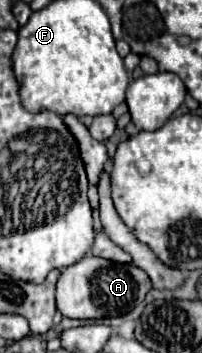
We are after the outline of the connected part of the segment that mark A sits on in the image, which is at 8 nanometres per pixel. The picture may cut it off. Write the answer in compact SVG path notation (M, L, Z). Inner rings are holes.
M87 255L75 265L61 269L61 277L57 281L57 309L63 317L71 319L101 319L129 313L135 305L139 305L145 295L153 289L151 279L145 271L135 265L117 265L113 261ZM91 279L93 279L93 295L91 295Z

